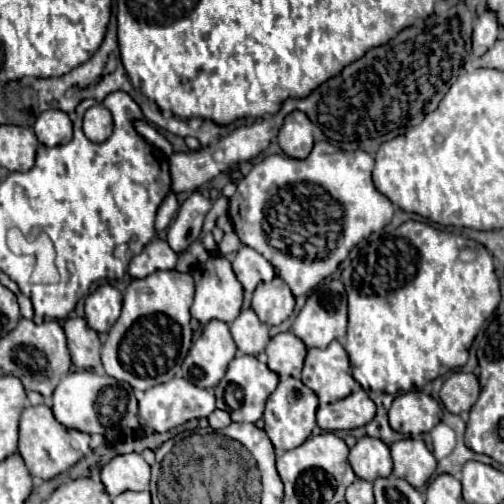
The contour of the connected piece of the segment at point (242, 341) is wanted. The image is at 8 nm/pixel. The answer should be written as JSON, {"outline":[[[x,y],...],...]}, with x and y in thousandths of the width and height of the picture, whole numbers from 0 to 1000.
{"outline":[[[502,611],[482,615],[454,651],[478,702],[510,706],[526,694],[534,679],[534,647],[506,627]]]}

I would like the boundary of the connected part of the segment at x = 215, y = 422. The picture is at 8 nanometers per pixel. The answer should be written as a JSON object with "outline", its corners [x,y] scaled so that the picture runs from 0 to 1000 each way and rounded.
{"outline":[[[427,813],[419,825],[415,825],[415,845],[435,853],[435,849],[450,849],[450,841],[458,841],[458,829],[450,825],[450,817],[442,813]]]}

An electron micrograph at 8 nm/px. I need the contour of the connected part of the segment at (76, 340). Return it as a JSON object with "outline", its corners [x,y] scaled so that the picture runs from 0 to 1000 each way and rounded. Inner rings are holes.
{"outline":[[[133,631],[129,667],[149,730],[185,730],[200,718],[196,710],[196,671],[192,659],[169,639],[169,631]]]}

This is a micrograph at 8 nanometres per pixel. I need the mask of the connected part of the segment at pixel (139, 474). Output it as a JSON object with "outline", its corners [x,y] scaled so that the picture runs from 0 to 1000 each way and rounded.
{"outline":[[[280,901],[228,905],[200,929],[200,956],[208,960],[216,984],[236,984],[252,972],[292,972],[296,921],[284,913]]]}

